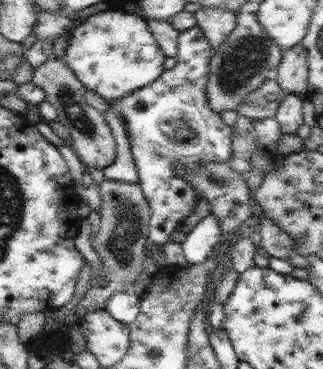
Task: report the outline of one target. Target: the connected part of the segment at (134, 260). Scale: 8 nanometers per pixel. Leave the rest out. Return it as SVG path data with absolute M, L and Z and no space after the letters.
M104 178L99 185L101 195L100 231L91 239L94 251L102 259L100 277L106 279L106 285L100 287L96 278L88 282L88 288L82 300L74 308L70 318L77 322L85 313L106 309L106 303L112 295L129 291L138 279L144 265L147 236L149 233L150 206L146 201L141 185L136 182L125 182Z

